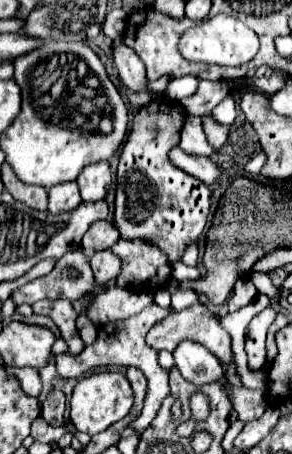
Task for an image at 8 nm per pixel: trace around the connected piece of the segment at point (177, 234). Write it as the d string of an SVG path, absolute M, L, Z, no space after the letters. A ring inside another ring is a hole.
M157 98L157 100L149 102L147 106L143 106L133 118L133 126L131 126L127 142L119 154L119 168L117 168L115 226L119 228L121 238L151 240L153 244L159 244L159 248L163 248L163 252L167 252L171 262L181 260L185 248L199 242L199 236L203 234L203 230L207 226L207 216L211 210L211 190L199 178L179 170L169 158L171 148L175 148L179 144L185 120L187 120L187 114L185 114L183 106L175 100Z

